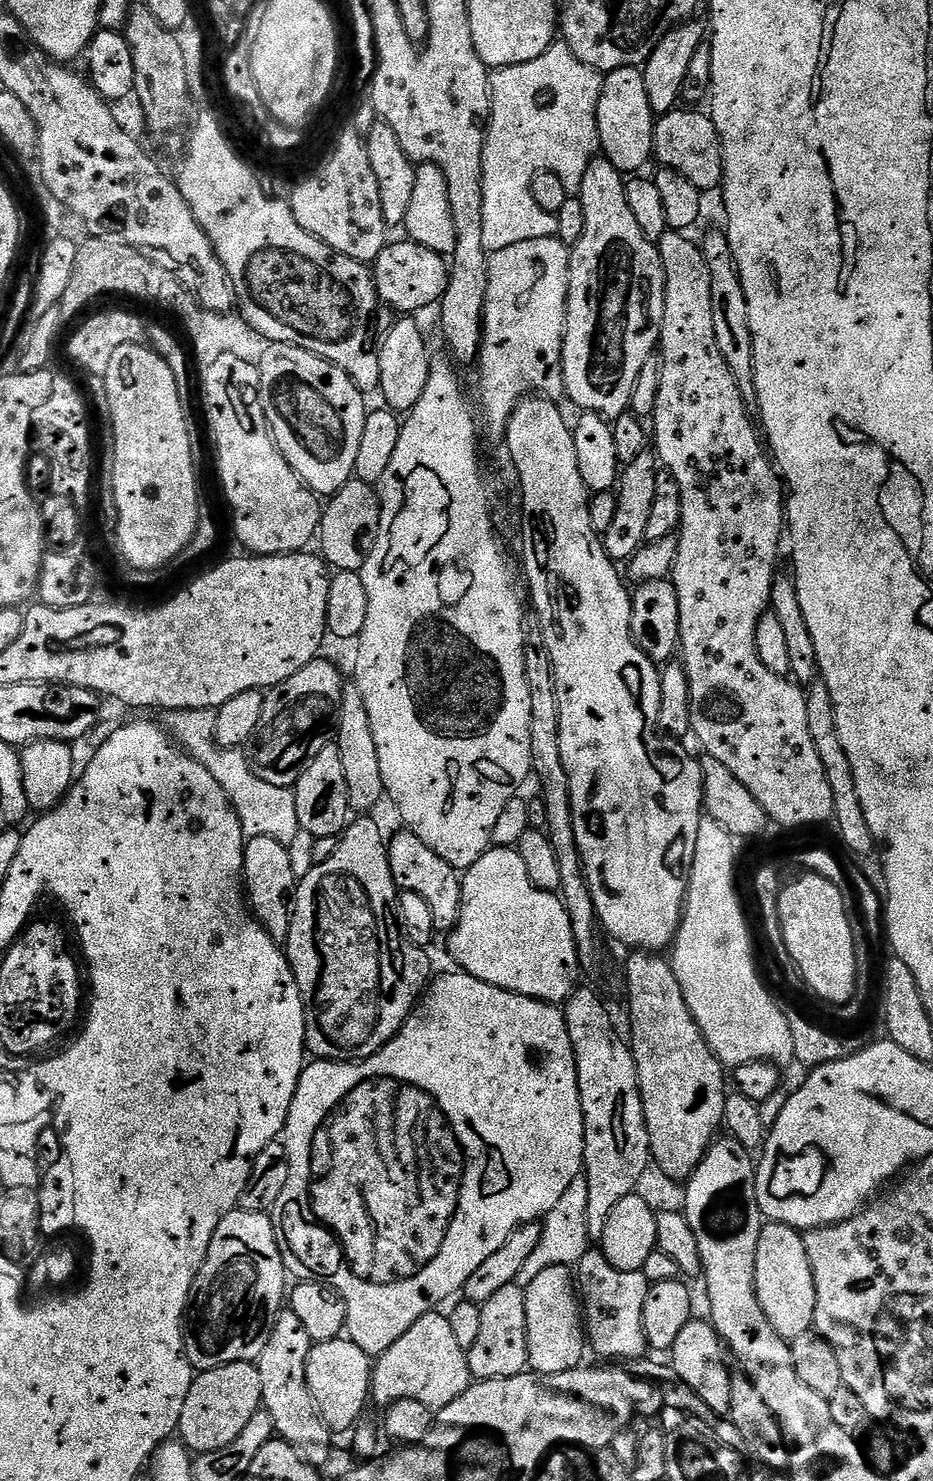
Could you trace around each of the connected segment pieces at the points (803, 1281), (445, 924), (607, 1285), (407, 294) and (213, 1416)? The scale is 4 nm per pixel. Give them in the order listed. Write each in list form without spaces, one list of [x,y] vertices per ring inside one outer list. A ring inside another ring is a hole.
[[[765,1223],[762,1234],[758,1238],[756,1293],[758,1302],[762,1302],[762,1310],[770,1326],[778,1330],[783,1340],[791,1342],[813,1331],[816,1323],[814,1274],[804,1237],[797,1229],[785,1224]]]
[[[401,830],[396,837],[387,841],[388,861],[394,874],[394,882],[400,892],[413,892],[423,898],[426,906],[430,906],[430,914],[434,914],[434,926],[437,933],[447,934],[456,927],[462,906],[462,890],[460,889],[461,873],[450,866],[428,844],[422,842],[413,832]]]
[[[589,1250],[575,1265],[575,1283],[582,1301],[583,1327],[587,1343],[608,1360],[631,1362],[649,1351],[646,1330],[642,1326],[642,1310],[650,1283],[641,1271],[627,1272],[610,1266],[604,1253]]]
[[[401,238],[397,244],[389,243],[380,251],[371,265],[371,272],[383,303],[400,314],[420,314],[416,312],[443,301],[448,288],[450,264],[434,250],[426,250],[426,246]]]
[[[230,1362],[226,1366],[218,1366],[201,1371],[193,1379],[190,1386],[190,1394],[186,1394],[186,1406],[182,1406],[182,1418],[178,1429],[179,1439],[189,1452],[199,1454],[201,1452],[213,1452],[238,1438],[242,1434],[246,1422],[254,1418],[256,1412],[262,1408],[262,1378],[260,1369],[252,1362]]]

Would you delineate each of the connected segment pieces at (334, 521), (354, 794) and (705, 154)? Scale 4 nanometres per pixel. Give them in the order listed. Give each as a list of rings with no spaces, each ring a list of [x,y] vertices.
[[[355,478],[349,480],[342,490],[338,490],[335,496],[331,497],[323,505],[322,515],[320,517],[320,531],[318,533],[319,551],[322,553],[325,561],[336,572],[359,572],[360,567],[366,562],[370,550],[374,550],[374,542],[380,533],[380,498],[377,489],[371,484],[362,482]]]
[[[352,682],[344,685],[334,743],[342,754],[342,771],[346,774],[349,805],[355,811],[356,808],[360,811],[357,813],[371,813],[368,811],[378,807],[380,799],[383,801],[386,793],[382,782],[382,770],[378,766],[378,749],[374,747],[374,730],[370,730],[370,714],[366,714],[366,702],[362,702],[362,694]]]
[[[673,110],[656,120],[654,156],[665,168],[690,178],[701,193],[708,194],[711,188],[719,189],[724,183],[724,155],[718,130],[711,115],[704,112],[680,112]]]

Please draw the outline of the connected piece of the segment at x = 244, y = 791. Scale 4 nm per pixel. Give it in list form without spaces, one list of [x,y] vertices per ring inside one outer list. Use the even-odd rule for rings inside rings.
[[[173,708],[165,711],[163,716],[163,727],[175,737],[180,747],[199,764],[206,766],[210,774],[214,774],[218,786],[222,786],[236,813],[240,815],[245,837],[274,838],[274,842],[295,845],[296,836],[301,835],[295,791],[258,778],[241,749],[224,748],[216,741],[216,709]]]

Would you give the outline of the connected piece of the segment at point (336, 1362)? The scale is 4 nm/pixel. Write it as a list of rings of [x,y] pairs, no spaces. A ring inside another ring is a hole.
[[[337,1338],[313,1343],[306,1362],[306,1382],[310,1386],[310,1394],[314,1394],[314,1402],[326,1426],[333,1433],[347,1433],[355,1429],[365,1415],[364,1407],[369,1407],[370,1404],[373,1363],[373,1357],[367,1356],[350,1339]]]

